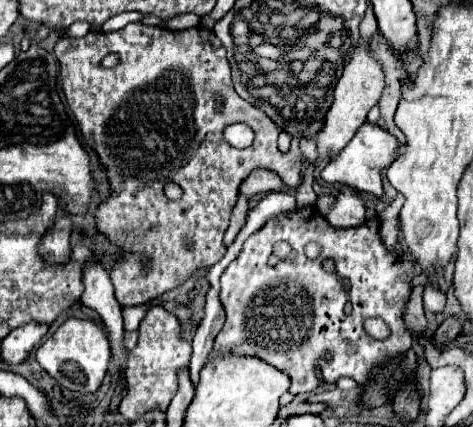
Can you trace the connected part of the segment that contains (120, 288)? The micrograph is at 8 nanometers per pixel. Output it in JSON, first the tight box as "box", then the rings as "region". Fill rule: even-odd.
{"box":[54,24,304,306],"region":[[[128,24],[116,32],[90,30],[84,38],[60,38],[54,46],[54,56],[60,64],[62,90],[80,126],[80,136],[98,154],[100,166],[106,170],[110,182],[110,198],[98,204],[94,218],[96,230],[120,250],[120,258],[110,266],[110,278],[116,288],[116,300],[122,306],[138,306],[154,300],[184,284],[196,270],[210,268],[224,256],[226,246],[222,246],[222,238],[238,200],[238,186],[252,170],[272,170],[286,186],[298,188],[304,160],[298,148],[298,138],[292,138],[288,154],[278,150],[276,140],[280,128],[260,108],[236,94],[224,46],[212,30],[194,26],[176,32],[144,24]],[[106,54],[118,56],[114,68],[100,66],[100,60]],[[214,94],[224,94],[226,98],[222,112],[216,112],[214,108]],[[234,122],[252,126],[256,134],[252,146],[238,150],[224,140],[224,128]],[[168,182],[182,188],[184,194],[180,200],[166,198],[164,186]],[[186,238],[194,240],[194,248],[184,248],[182,242]],[[144,262],[150,262],[148,272],[142,270]]]}

